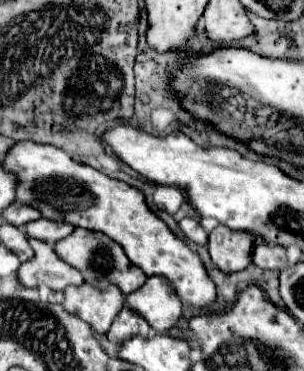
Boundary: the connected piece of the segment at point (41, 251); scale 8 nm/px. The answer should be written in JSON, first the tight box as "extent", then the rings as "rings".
{"extent":[17,239,83,291],"rings":[[[29,239],[29,245],[35,251],[35,255],[31,261],[21,263],[17,271],[19,283],[27,287],[47,285],[53,291],[63,291],[69,285],[83,285],[81,273],[77,269],[71,269],[71,265],[67,265],[65,261],[61,261],[51,245],[37,239]]]}

